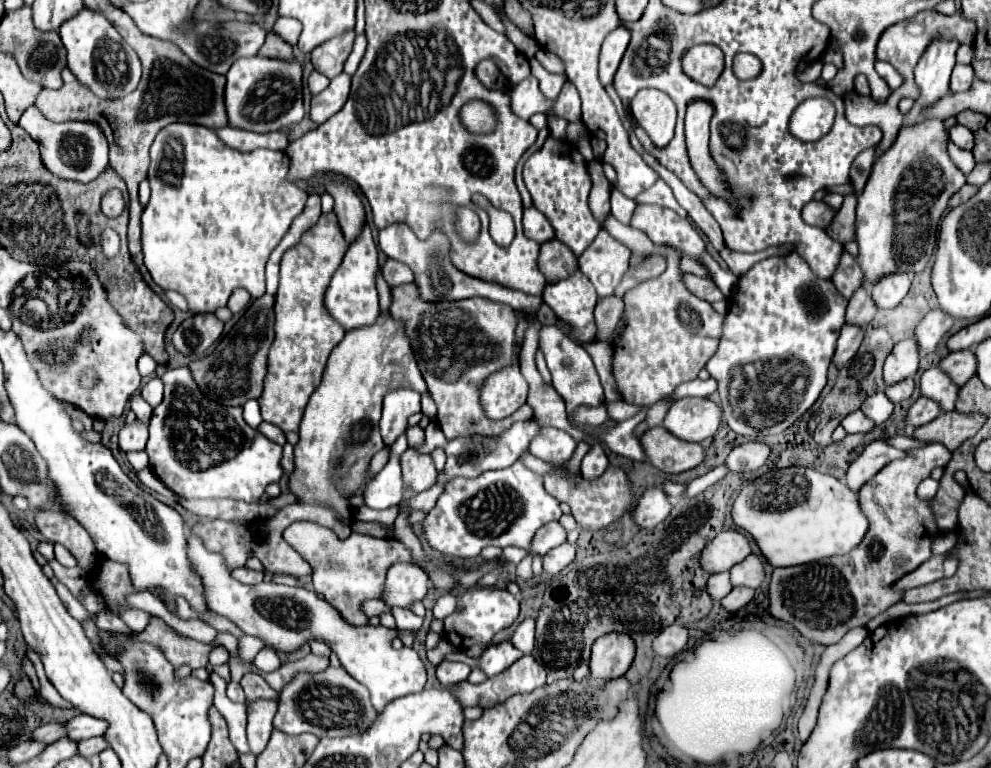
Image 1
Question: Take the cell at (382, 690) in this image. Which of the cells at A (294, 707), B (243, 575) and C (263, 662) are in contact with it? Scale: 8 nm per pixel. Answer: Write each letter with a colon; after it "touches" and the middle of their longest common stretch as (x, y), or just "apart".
A: touches (362, 686)
B: touches (241, 582)
C: touches (273, 649)

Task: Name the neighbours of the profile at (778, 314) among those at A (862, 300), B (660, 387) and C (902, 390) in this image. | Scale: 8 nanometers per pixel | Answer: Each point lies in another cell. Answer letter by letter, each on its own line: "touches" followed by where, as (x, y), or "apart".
A: touches (845, 310)
B: touches (719, 342)
C: apart

